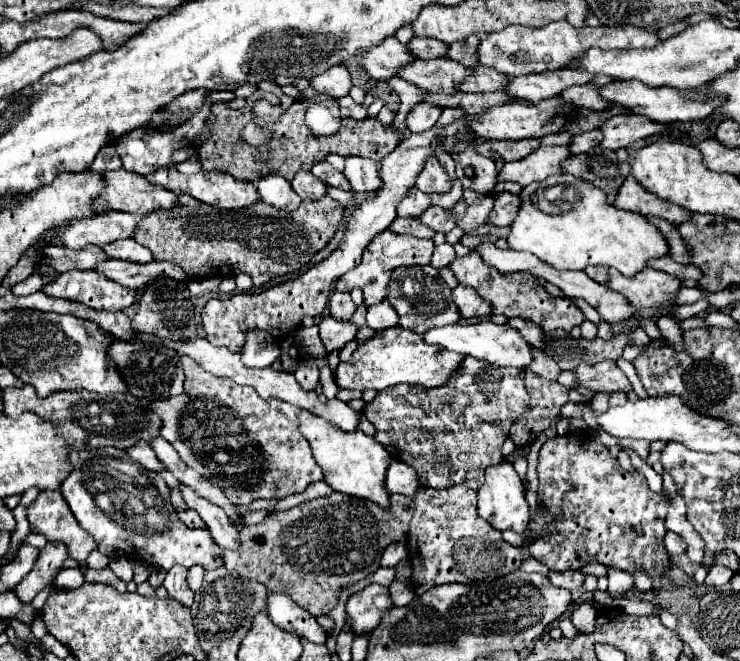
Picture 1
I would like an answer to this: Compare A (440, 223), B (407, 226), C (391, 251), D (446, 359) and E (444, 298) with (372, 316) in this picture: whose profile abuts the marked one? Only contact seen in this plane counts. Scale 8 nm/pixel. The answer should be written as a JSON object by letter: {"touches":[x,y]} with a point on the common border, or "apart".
{"A":"apart","B":"apart","C":{"touches":[376,303]},"D":{"touches":[387,328]},"E":{"touches":[394,309]}}

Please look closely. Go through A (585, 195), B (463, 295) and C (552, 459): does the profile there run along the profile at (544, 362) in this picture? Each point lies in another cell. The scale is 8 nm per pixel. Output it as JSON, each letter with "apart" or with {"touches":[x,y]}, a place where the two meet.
{"A":"apart","B":"apart","C":"apart"}

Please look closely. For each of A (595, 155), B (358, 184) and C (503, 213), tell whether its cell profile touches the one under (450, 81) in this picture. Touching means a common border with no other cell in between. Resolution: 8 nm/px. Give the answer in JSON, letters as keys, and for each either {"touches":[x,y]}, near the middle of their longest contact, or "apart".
{"A":"apart","B":"apart","C":"apart"}

